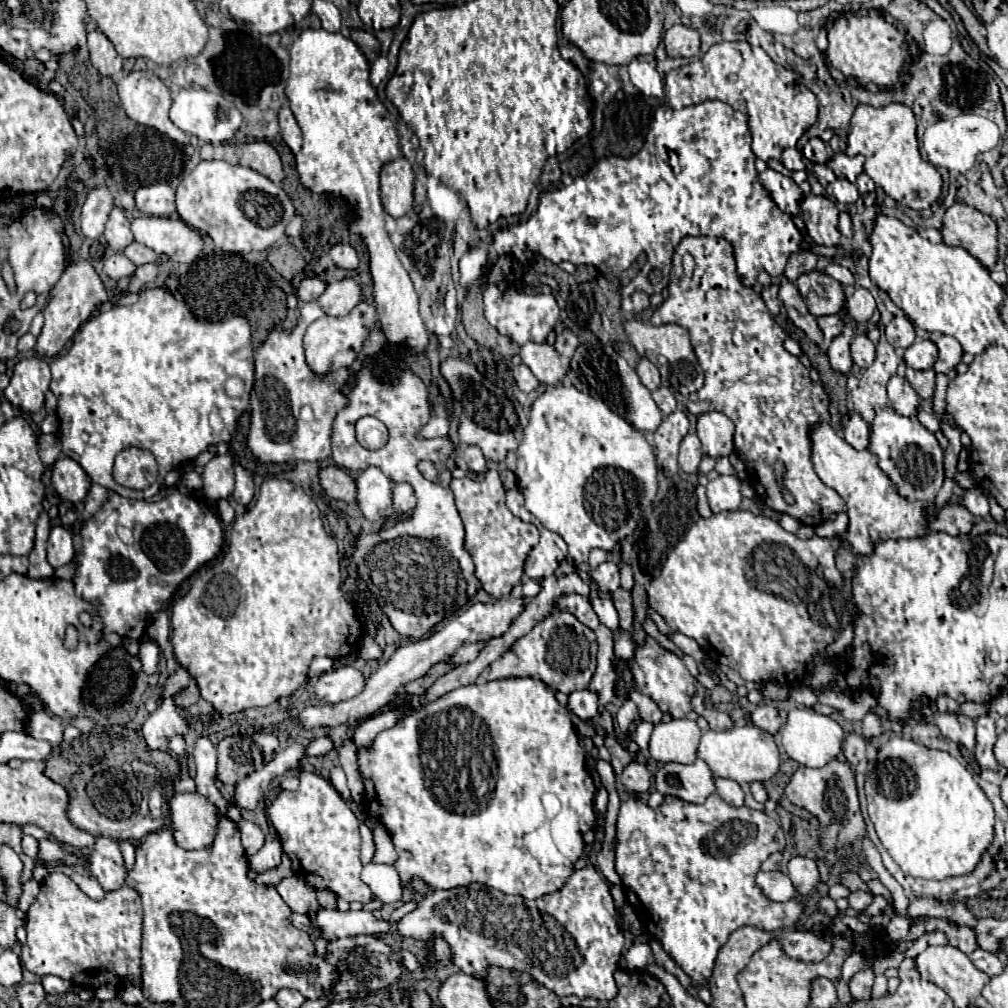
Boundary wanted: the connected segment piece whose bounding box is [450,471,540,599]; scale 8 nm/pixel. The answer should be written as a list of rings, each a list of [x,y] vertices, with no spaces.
[[[486,471],[482,481],[452,479],[450,489],[456,497],[456,507],[466,529],[466,549],[474,559],[476,577],[486,593],[494,599],[506,597],[520,581],[528,551],[538,543],[538,529],[514,517],[504,503],[504,487],[496,471]]]

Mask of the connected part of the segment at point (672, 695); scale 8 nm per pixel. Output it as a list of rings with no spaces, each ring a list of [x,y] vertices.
[[[646,637],[646,643],[636,651],[632,675],[634,675],[636,689],[640,693],[648,695],[650,699],[654,699],[654,703],[662,709],[662,713],[670,713],[674,719],[682,719],[692,711],[690,701],[696,693],[694,683],[692,683],[692,675],[688,673],[684,661],[680,657],[662,649],[654,639]]]

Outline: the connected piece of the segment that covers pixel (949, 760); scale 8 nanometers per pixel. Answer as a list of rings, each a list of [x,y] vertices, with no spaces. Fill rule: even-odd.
[[[892,737],[878,749],[876,765],[866,775],[864,791],[868,801],[868,815],[874,829],[904,873],[922,879],[946,879],[974,871],[980,855],[988,849],[994,837],[994,809],[970,771],[958,763],[948,751],[928,749],[912,739]]]

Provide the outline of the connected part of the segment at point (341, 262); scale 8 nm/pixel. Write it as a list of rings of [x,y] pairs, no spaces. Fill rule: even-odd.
[[[342,243],[334,245],[330,249],[330,257],[342,269],[358,269],[358,255],[352,245],[342,245]]]

